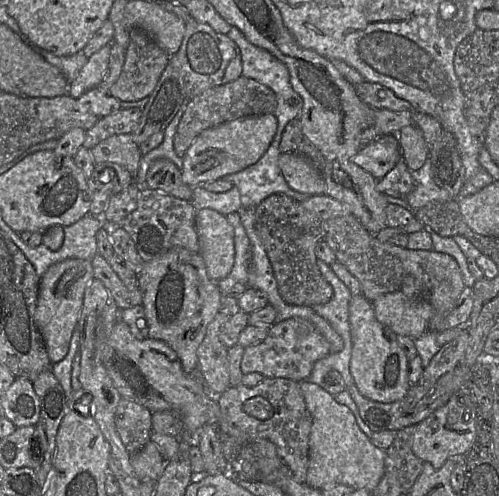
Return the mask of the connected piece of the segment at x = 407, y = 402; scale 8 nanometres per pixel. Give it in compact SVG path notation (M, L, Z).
M456 367L453 371L443 375L434 385L413 385L403 398L392 403L379 403L365 398L355 384L346 387L346 390L354 400L361 419L372 432L398 431L419 424L436 409L446 404L453 394L466 385L471 369Z

